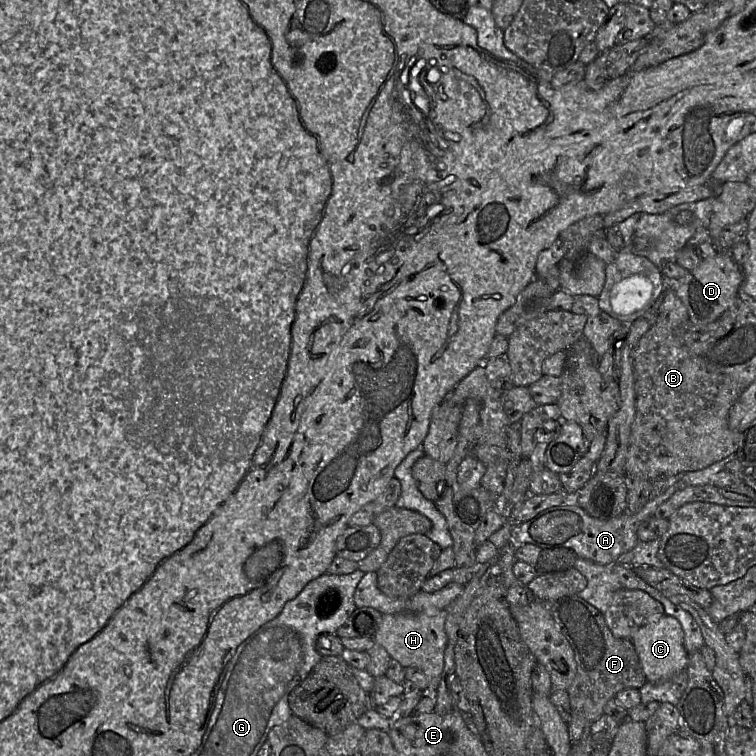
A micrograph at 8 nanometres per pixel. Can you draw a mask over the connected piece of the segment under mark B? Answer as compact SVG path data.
M667 287L655 320L632 351L635 375L635 419L631 427L625 462L628 480L658 477L675 478L680 474L702 470L736 453L741 433L728 427L728 414L740 396L739 385L727 374L710 371L705 361L692 354L676 337L674 330L689 321L688 312L673 288Z

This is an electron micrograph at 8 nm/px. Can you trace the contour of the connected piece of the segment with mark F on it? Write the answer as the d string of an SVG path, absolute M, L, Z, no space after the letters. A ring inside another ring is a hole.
M577 595L561 597L553 603L545 603L553 620L573 650L577 671L573 682L567 689L571 710L582 713L590 722L595 722L604 714L606 703L615 698L616 694L624 689L640 689L647 679L640 664L637 652L629 639L621 639L613 635L606 624L605 617L597 608Z

